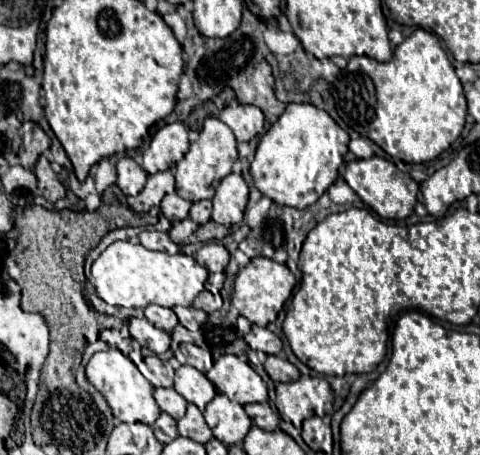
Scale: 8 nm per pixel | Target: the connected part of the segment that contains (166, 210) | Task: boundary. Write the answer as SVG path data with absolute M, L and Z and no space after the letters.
M166 194L166 196L162 198L162 204L160 204L162 214L164 214L168 220L172 220L172 222L174 222L174 220L184 220L184 218L188 218L190 206L192 206L192 202L180 198L178 194Z

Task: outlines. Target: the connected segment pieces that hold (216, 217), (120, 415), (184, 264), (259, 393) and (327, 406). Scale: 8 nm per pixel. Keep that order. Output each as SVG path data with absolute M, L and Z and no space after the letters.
M228 174L212 199L212 220L222 226L242 224L244 208L248 204L248 186L240 174Z
M104 350L96 352L88 366L86 366L88 380L102 392L108 406L112 408L112 414L122 422L142 422L142 424L154 424L160 416L160 408L154 400L154 386L138 372L134 362L124 356L120 350Z
M114 242L110 244L98 260L92 264L90 284L96 294L114 306L126 308L146 308L148 304L158 304L164 308L190 306L192 300L204 290L208 270L200 266L192 256L186 254L166 254L146 250L142 244Z
M220 356L206 372L206 378L216 386L220 394L226 394L230 400L242 406L268 400L264 380L250 368L248 362L242 362L238 356Z
M308 376L290 384L276 384L276 408L282 419L291 422L297 429L301 429L303 421L311 416L322 418L332 414L332 402L332 388L322 376Z

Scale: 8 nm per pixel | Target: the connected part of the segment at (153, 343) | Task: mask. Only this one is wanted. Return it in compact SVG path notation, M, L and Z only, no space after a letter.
M130 318L130 334L142 346L150 348L156 354L162 354L170 348L170 334L154 328L146 318Z

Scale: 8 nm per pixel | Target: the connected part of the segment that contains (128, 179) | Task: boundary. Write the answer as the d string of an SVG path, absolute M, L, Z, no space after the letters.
M122 158L118 162L118 180L116 180L116 184L126 196L138 194L144 188L146 180L148 180L148 174L132 158Z

